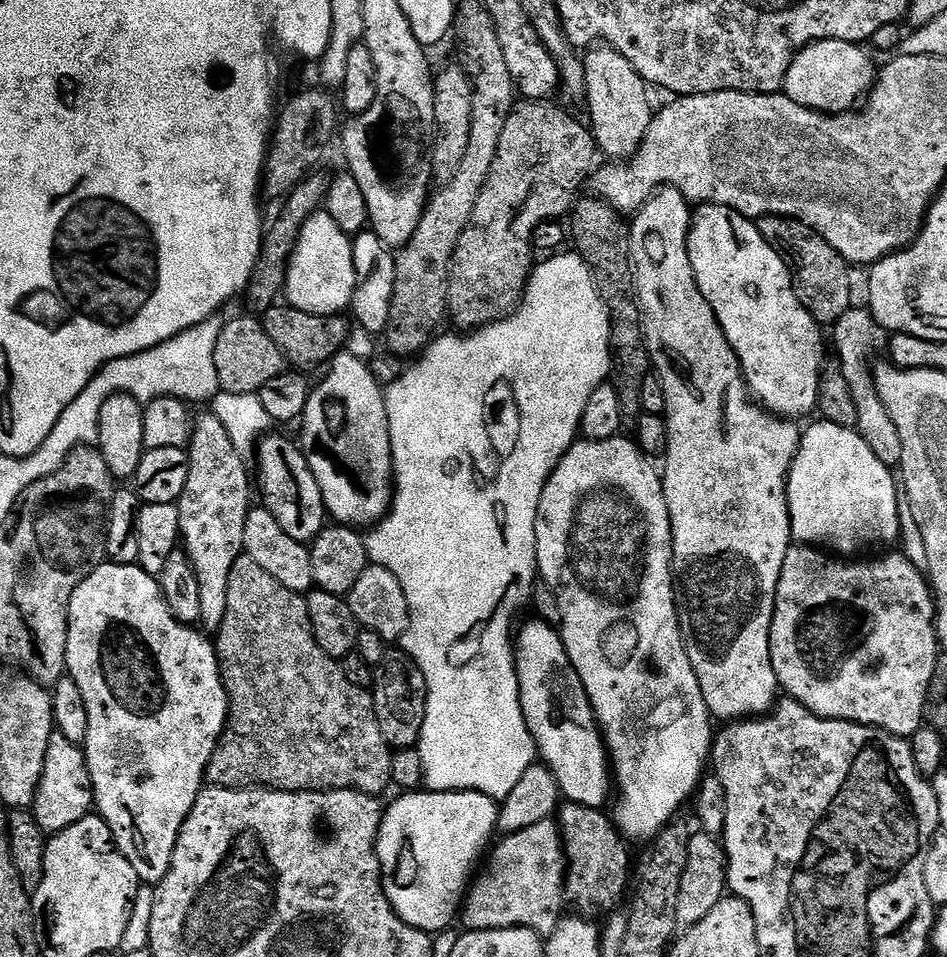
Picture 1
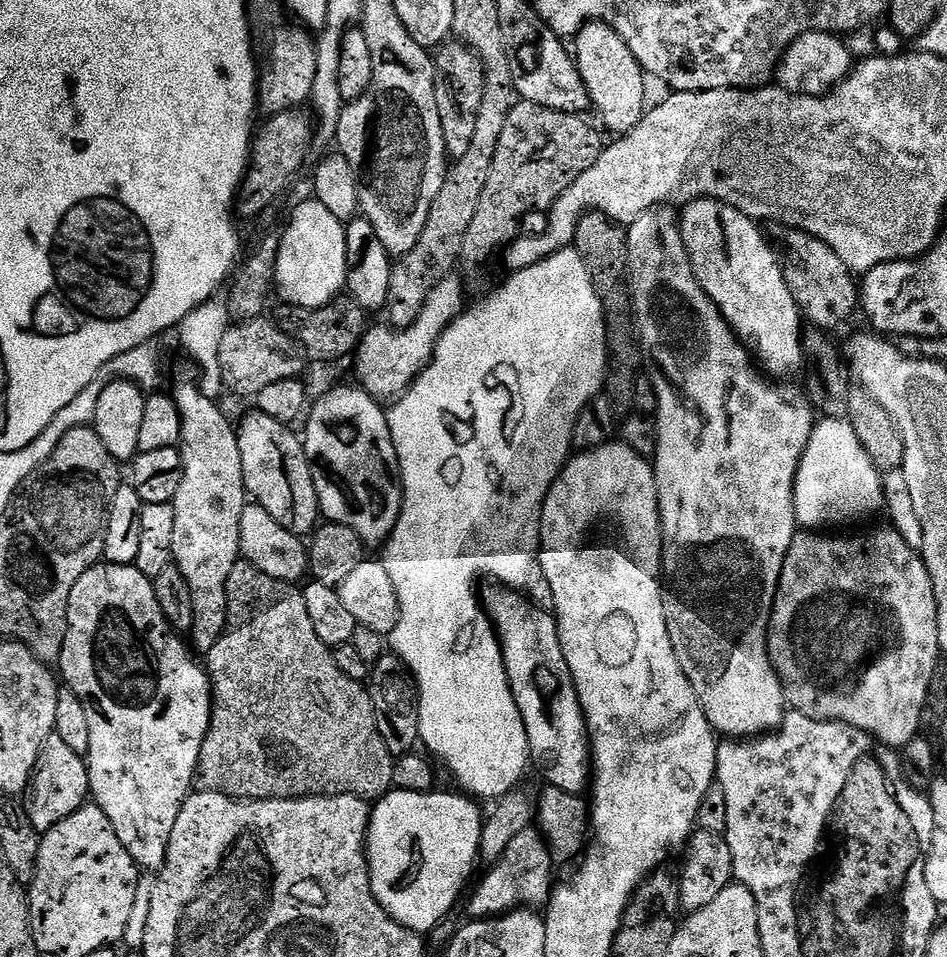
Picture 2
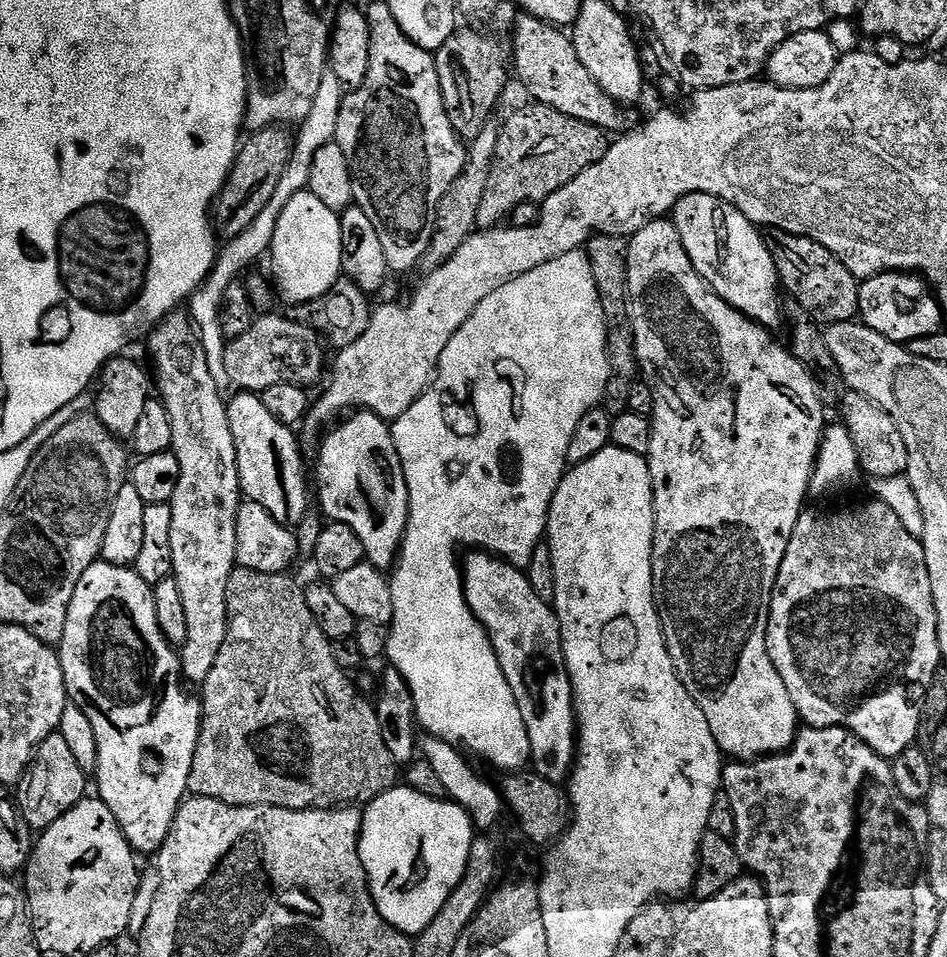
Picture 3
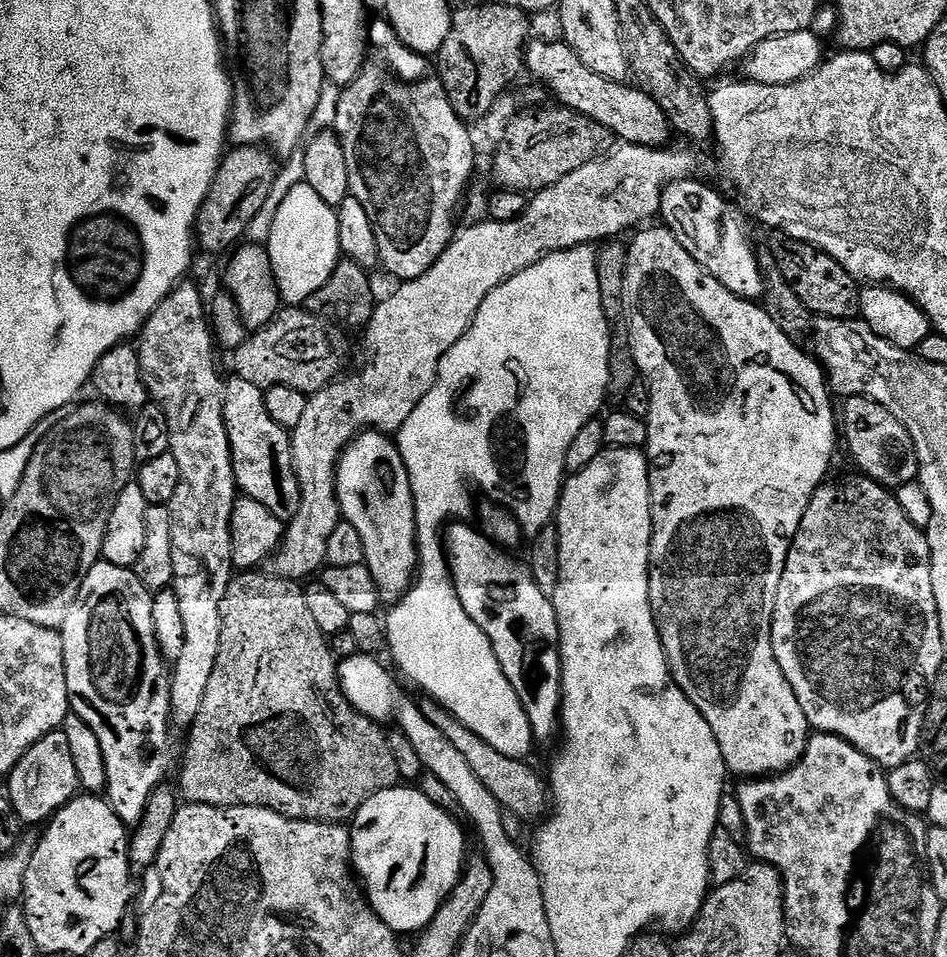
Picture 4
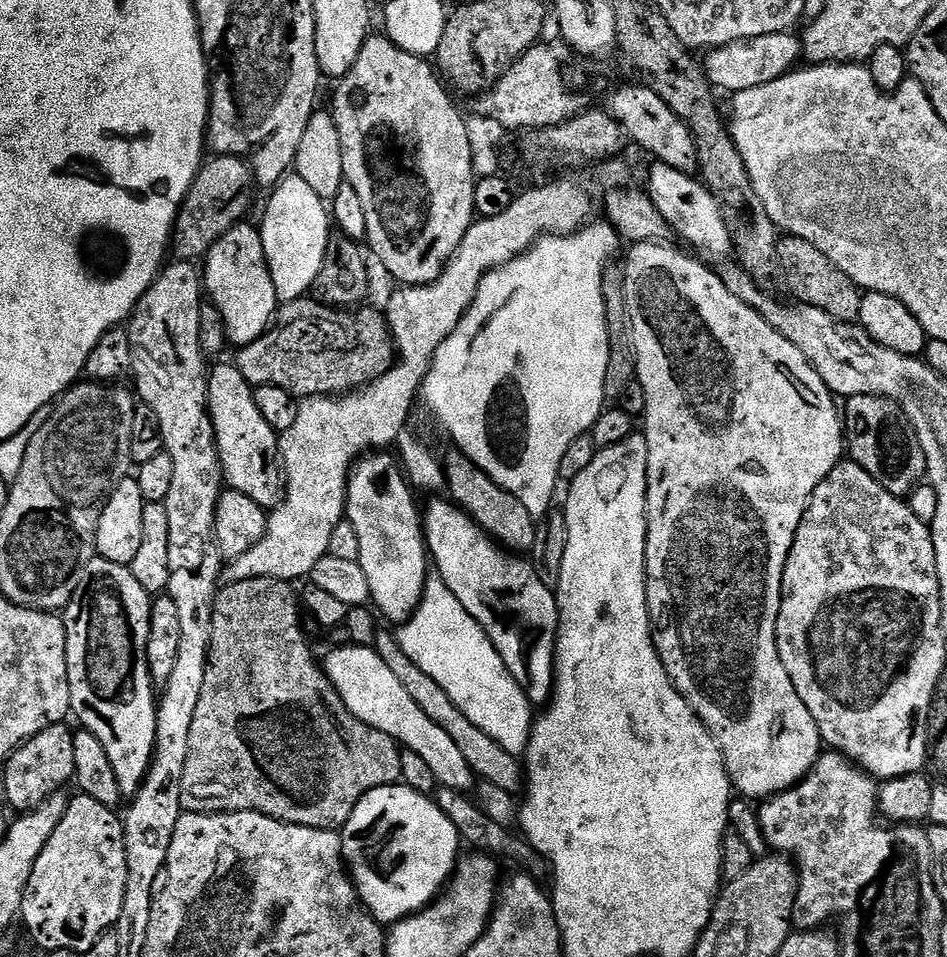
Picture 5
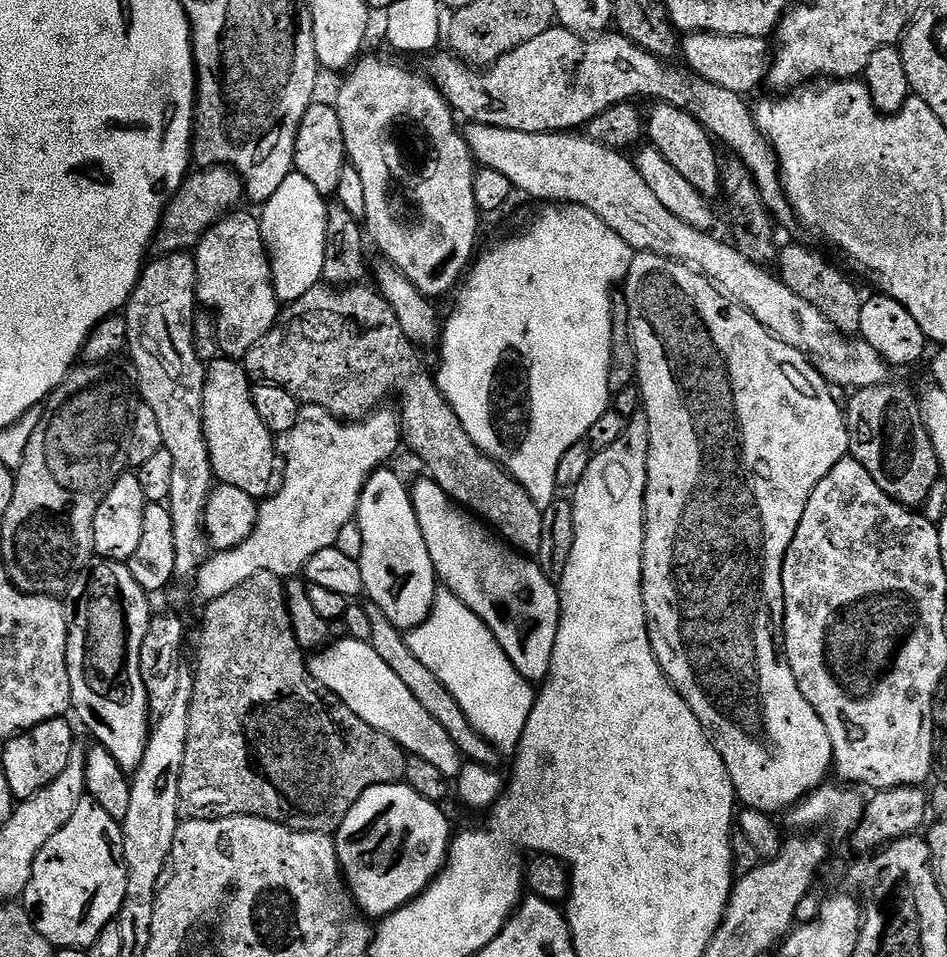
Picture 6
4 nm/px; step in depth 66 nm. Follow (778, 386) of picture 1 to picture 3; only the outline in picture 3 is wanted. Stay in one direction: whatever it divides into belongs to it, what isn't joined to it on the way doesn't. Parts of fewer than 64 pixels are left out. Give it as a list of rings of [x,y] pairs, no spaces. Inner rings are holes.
[[[688,192],[677,201],[670,213],[672,225],[678,230],[678,238],[682,238],[682,246],[692,263],[692,269],[707,282],[734,310],[749,316],[755,324],[761,324],[769,330],[776,330],[782,324],[782,304],[776,301],[776,291],[781,291],[780,277],[776,274],[774,258],[770,254],[765,237],[757,225],[752,224],[734,206],[725,200],[719,200],[710,194]]]

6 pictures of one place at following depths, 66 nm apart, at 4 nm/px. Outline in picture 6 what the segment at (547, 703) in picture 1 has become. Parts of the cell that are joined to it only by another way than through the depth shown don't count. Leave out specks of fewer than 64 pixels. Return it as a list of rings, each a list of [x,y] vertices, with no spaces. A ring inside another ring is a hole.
[[[423,478],[411,485],[412,505],[422,526],[422,538],[426,538],[426,550],[430,550],[430,562],[434,562],[439,583],[449,588],[451,595],[461,600],[494,634],[498,646],[514,662],[514,670],[530,682],[543,682],[548,677],[550,658],[554,654],[554,642],[558,638],[560,621],[560,593],[557,585],[542,574],[535,559],[521,554],[494,535],[491,527],[485,526],[473,513],[459,507],[430,478]]]

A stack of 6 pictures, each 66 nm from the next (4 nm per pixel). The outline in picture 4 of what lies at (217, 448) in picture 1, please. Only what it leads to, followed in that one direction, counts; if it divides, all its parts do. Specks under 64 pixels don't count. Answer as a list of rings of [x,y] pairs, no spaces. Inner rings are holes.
[[[181,282],[172,289],[165,300],[161,300],[138,333],[140,369],[148,395],[166,414],[170,430],[168,450],[178,462],[178,490],[168,504],[172,525],[170,534],[174,542],[174,574],[172,588],[182,610],[186,647],[174,662],[171,673],[170,702],[171,723],[183,730],[191,729],[198,710],[202,710],[202,698],[206,698],[206,685],[210,674],[214,674],[214,662],[218,662],[218,646],[222,642],[222,598],[226,598],[228,584],[232,581],[232,510],[238,499],[238,489],[232,466],[230,440],[224,421],[224,394],[222,379],[216,369],[216,356],[212,332],[208,329],[206,300],[194,283]]]

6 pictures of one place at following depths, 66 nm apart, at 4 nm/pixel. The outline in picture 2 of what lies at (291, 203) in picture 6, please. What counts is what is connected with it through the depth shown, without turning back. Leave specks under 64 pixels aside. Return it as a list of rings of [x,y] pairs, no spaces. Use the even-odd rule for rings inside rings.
[[[304,200],[292,212],[288,229],[282,232],[276,263],[275,291],[280,300],[296,308],[321,308],[332,303],[347,285],[345,221],[334,218],[322,202]]]

